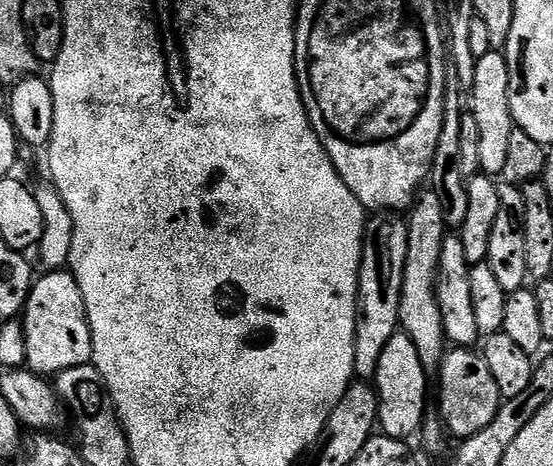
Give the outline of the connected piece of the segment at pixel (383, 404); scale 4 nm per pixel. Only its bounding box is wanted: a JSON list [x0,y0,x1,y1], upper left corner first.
[373,332,429,440]

